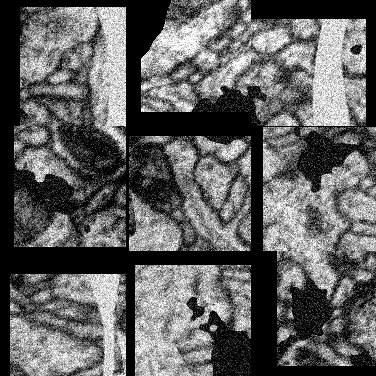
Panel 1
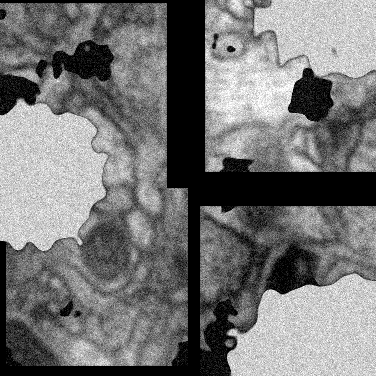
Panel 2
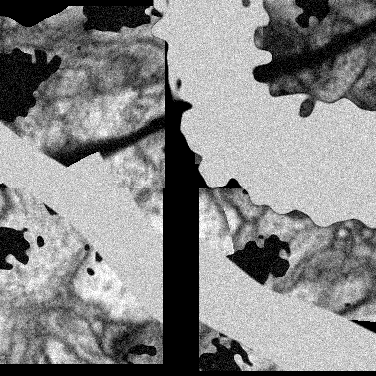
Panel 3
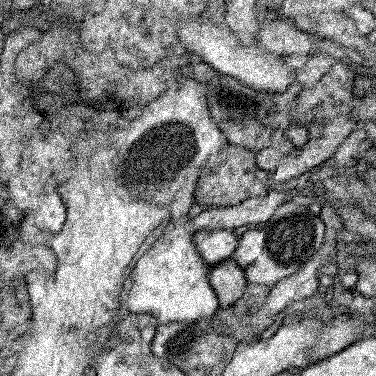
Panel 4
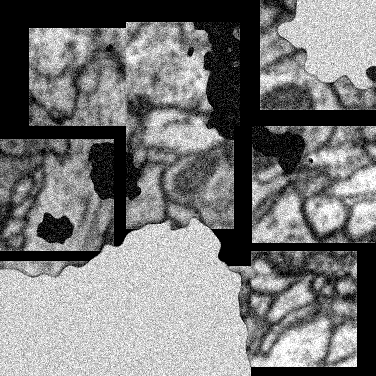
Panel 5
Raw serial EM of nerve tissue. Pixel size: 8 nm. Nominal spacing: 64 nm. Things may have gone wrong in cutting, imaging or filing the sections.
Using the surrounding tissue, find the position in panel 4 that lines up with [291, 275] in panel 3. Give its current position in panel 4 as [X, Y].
[270, 324]

